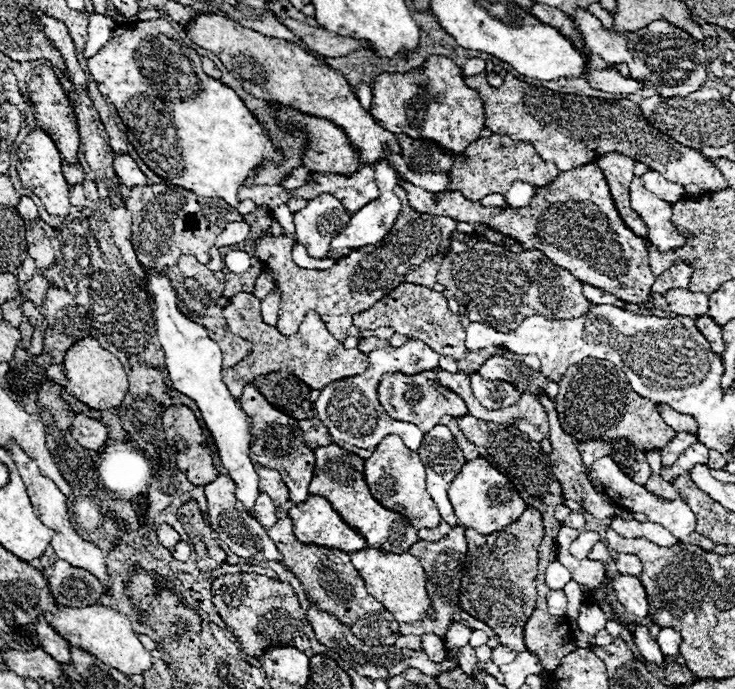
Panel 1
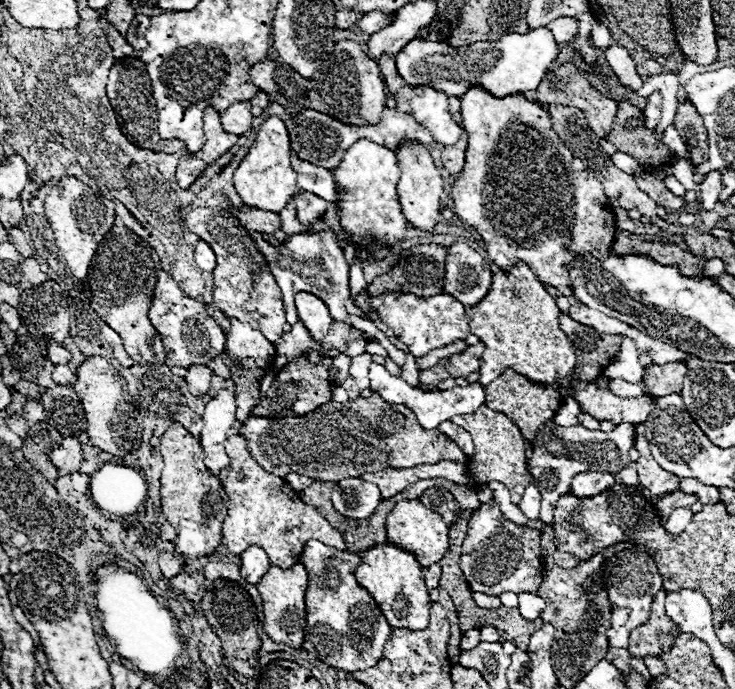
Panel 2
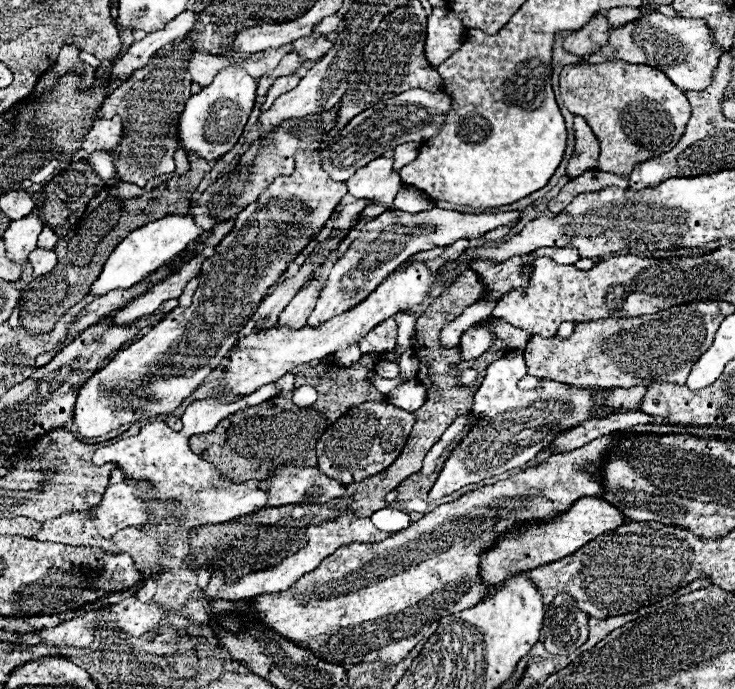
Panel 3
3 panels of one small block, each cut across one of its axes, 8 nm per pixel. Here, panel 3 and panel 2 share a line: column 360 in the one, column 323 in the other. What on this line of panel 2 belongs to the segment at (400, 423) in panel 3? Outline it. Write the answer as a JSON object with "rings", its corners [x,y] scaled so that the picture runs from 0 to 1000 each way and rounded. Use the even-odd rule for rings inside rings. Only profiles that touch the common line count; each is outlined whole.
{"rings":[[[514,572],[503,578],[473,581],[471,586],[449,581],[446,586],[438,586],[435,592],[403,607],[340,604],[335,612],[329,612],[327,630],[337,639],[337,650],[343,662],[348,662],[348,671],[362,685],[373,685],[381,694],[386,694],[392,685],[403,685],[424,697],[463,700],[471,691],[493,691],[495,685],[512,685],[520,679],[558,679],[569,673],[593,673],[599,668],[637,668],[631,656],[626,656],[623,644],[618,644],[618,639],[610,639],[604,627],[599,627],[596,621],[574,621],[566,612],[566,601],[561,595],[555,595],[550,586],[528,586]]]}

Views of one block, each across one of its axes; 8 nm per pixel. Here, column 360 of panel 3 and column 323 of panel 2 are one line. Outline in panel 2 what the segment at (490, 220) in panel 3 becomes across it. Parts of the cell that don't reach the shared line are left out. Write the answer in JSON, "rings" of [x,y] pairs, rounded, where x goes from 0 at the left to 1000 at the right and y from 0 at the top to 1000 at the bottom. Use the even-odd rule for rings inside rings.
{"rings":[[[446,331],[446,334],[435,334],[435,337],[408,337],[408,340],[397,340],[392,343],[392,348],[381,357],[367,354],[365,348],[359,348],[359,343],[348,334],[340,334],[340,343],[346,345],[346,351],[351,354],[354,366],[362,374],[362,383],[367,386],[376,412],[384,421],[386,430],[386,441],[389,441],[389,464],[392,470],[403,470],[405,456],[400,450],[400,427],[403,424],[424,424],[427,430],[433,430],[435,435],[441,435],[441,441],[449,447],[449,459],[454,464],[465,464],[471,470],[473,467],[473,453],[468,447],[468,435],[476,427],[473,418],[473,380],[468,374],[468,363],[457,345],[457,340]]]}

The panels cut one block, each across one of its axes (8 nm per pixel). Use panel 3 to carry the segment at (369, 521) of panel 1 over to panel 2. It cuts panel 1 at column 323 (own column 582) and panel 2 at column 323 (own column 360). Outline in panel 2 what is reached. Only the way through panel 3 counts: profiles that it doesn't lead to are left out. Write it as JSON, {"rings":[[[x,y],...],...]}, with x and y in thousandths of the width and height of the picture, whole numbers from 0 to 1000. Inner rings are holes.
{"rings":[[[419,784],[419,790],[414,790],[414,801],[408,804],[408,816],[419,830],[419,909],[411,940],[422,952],[465,975],[484,975],[509,967],[520,955],[522,935],[533,920],[533,909],[525,903],[503,859],[493,853],[482,839],[482,827],[493,816],[490,807],[473,798],[444,792],[433,784]]]}

